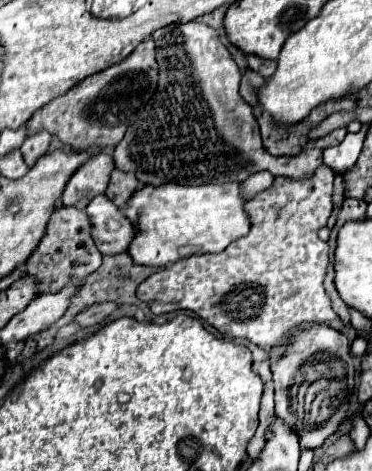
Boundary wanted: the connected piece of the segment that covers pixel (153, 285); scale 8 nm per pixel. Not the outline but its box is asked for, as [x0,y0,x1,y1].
[137,166,337,348]

